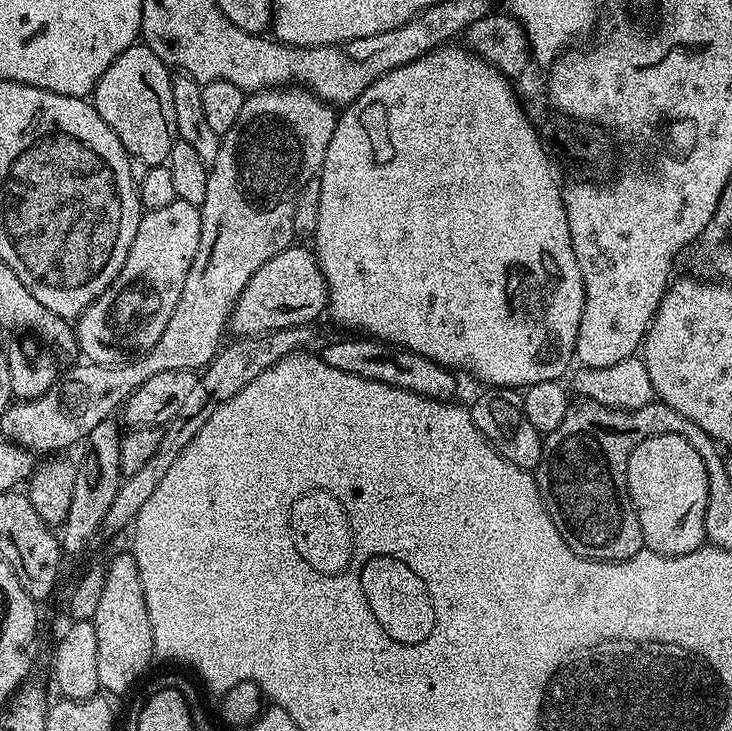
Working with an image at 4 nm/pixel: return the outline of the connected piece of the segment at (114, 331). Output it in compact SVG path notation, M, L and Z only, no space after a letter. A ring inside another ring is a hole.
M176 199L170 202L170 206L162 206L162 210L145 211L141 215L138 234L134 234L134 242L130 242L122 270L118 270L111 286L101 296L94 298L94 302L90 302L90 306L86 306L86 310L75 321L76 347L85 361L124 364L141 352L150 350L150 346L162 338L162 330L166 330L166 322L170 322L170 314L174 314L174 306L178 306L178 294L182 294L182 282L186 282L190 262L194 262L194 254L198 254L198 238L201 234L199 207L190 202Z

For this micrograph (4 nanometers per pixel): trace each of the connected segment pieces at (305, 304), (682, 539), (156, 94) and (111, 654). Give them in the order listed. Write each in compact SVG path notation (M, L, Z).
M289 246L284 251L274 254L256 271L254 278L246 282L242 294L232 311L230 321L231 331L236 331L237 337L241 336L261 336L264 332L277 332L283 328L299 328L311 325L311 320L316 320L321 315L325 315L328 306L328 283L320 269L315 255L304 248Z
M671 432L638 442L628 463L628 496L636 507L644 548L660 556L685 556L706 544L706 466L684 436Z
M143 42L131 44L98 78L91 94L92 105L102 114L102 122L118 134L122 146L133 161L141 160L144 166L160 166L165 163L170 150L176 145L174 122L173 73L169 65L162 63L158 54Z
M124 550L104 568L102 598L92 619L94 634L98 634L98 682L105 693L124 692L154 660L150 614L146 614L146 598L138 578L138 564L131 551Z

